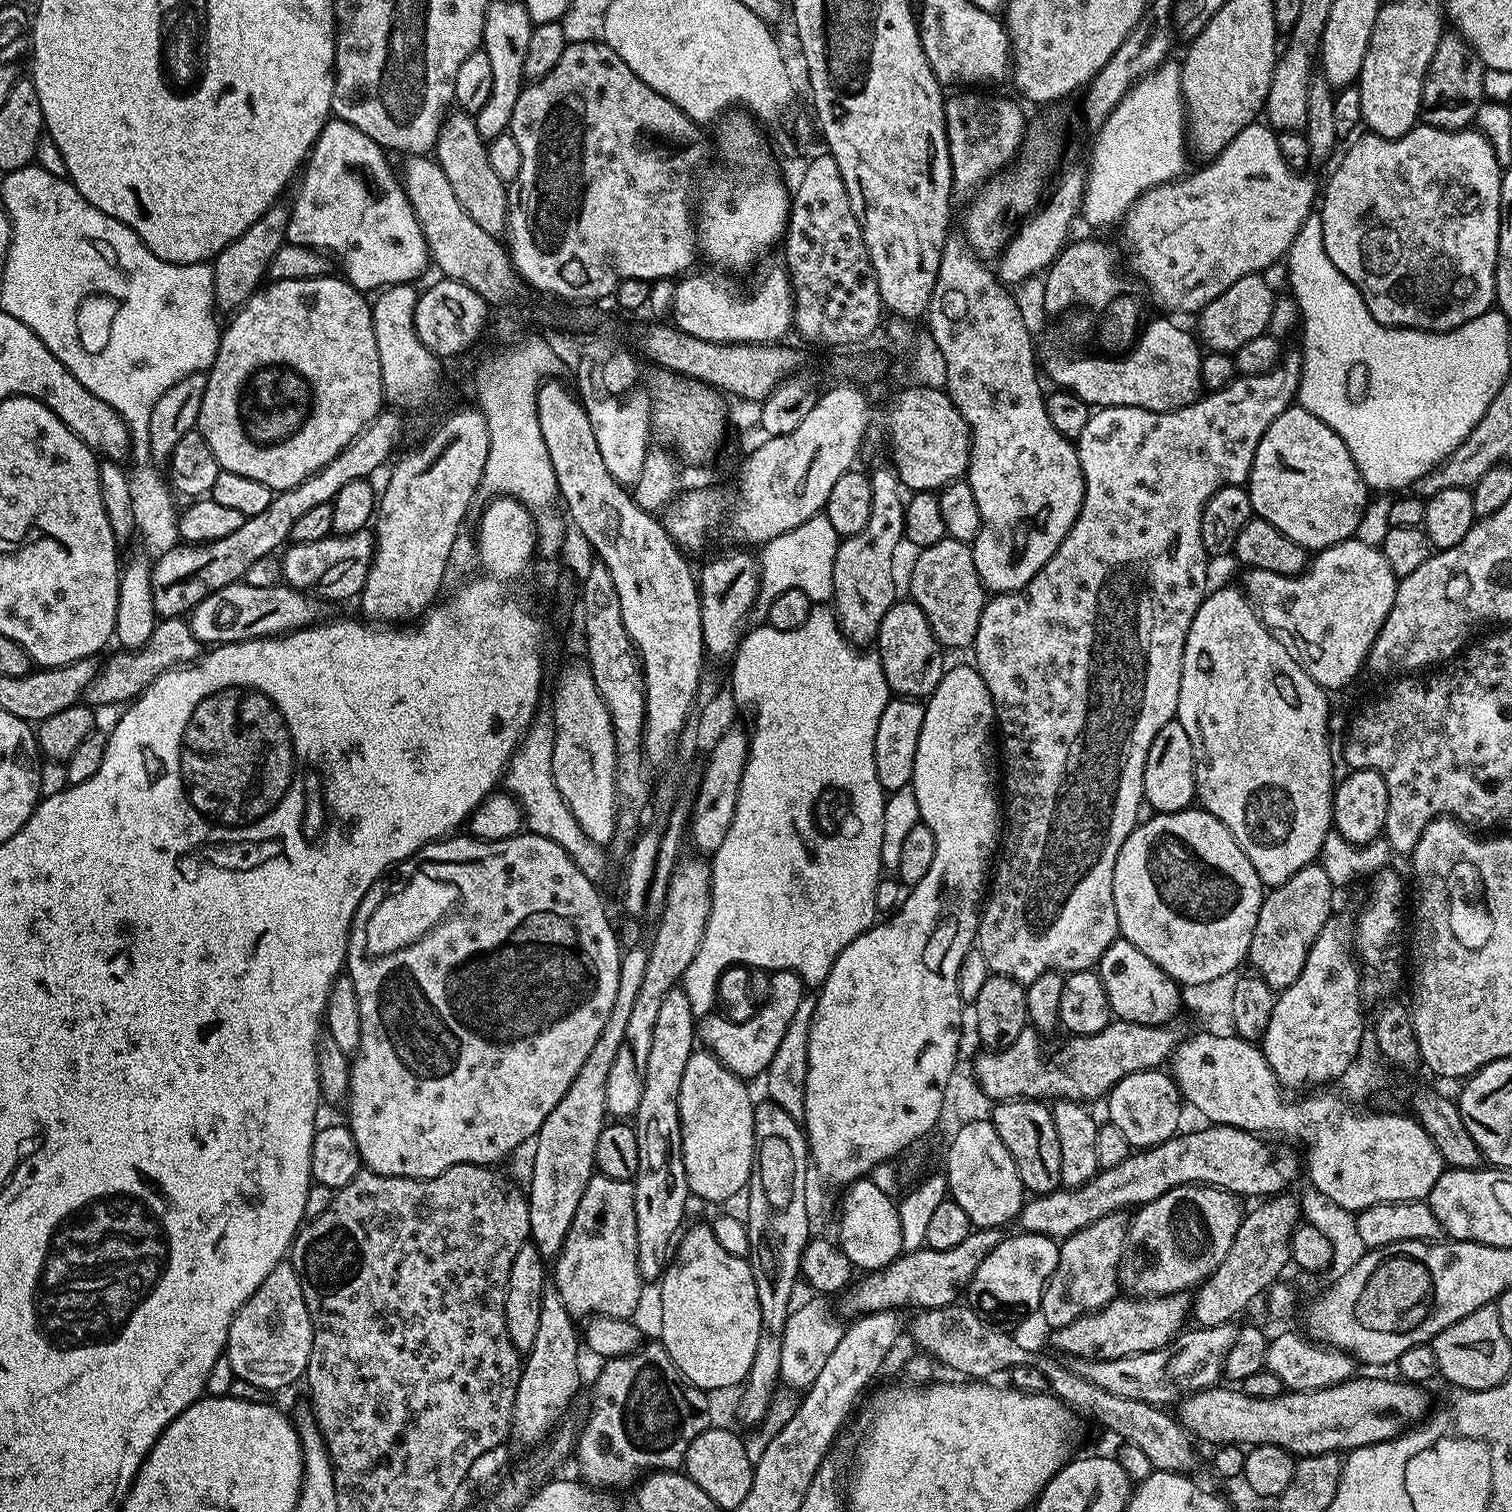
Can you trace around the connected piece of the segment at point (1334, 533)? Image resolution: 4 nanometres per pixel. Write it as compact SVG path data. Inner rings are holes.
M1299 406L1274 418L1266 434L1262 434L1246 487L1253 513L1309 550L1353 539L1370 495L1342 438L1326 422Z

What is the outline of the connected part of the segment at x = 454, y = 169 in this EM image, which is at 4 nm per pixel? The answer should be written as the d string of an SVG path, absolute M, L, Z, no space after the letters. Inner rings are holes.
M452 110L444 117L444 125L436 139L435 159L444 167L444 173L454 186L454 194L458 194L464 208L490 235L500 238L505 235L510 215L510 199L506 189L506 181L494 174L494 166L490 166L488 144L478 134L475 115L464 110Z

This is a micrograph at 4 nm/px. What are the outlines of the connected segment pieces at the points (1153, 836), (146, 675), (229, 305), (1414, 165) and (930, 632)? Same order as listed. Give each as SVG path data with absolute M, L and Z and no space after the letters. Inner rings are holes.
M1199 807L1186 808L1183 812L1152 814L1152 817L1148 821L1146 820L1137 823L1135 831L1128 836L1117 860L1114 883L1118 893L1120 932L1181 985L1191 986L1196 983L1208 982L1214 978L1221 978L1222 975L1235 973L1237 971L1236 967L1243 960L1245 963L1249 959L1252 950L1252 938L1256 935L1256 923L1260 917L1260 907L1264 904L1266 895L1266 885L1261 880L1256 867L1252 865L1251 857L1248 856L1240 840L1237 839L1223 821L1216 816L1211 816L1211 814L1201 810Z
M163 619L155 625L152 637L144 645L135 650L120 650L117 656L109 658L105 668L103 665L97 671L96 677L88 683L87 703L92 706L104 703L127 705L143 694L160 676L181 666L191 665L201 652L202 644L196 639L187 619Z
M273 206L269 208L254 226L250 226L236 240L230 241L222 251L216 255L214 271L216 273L216 307L221 313L235 313L244 307L244 303L252 297L252 293L261 287L268 271L268 264L272 256L277 254L280 247L286 243L288 235L288 217L290 215L287 207Z
M1427 122L1417 123L1416 127L1411 128L1404 136L1397 137L1396 140L1388 140L1385 136L1375 134L1364 134L1364 137L1345 154L1340 160L1340 165L1332 172L1332 177L1328 180L1328 189L1323 189L1322 204L1324 200L1324 212L1321 213L1321 220L1324 223L1324 244L1328 248L1328 257L1336 266L1338 266L1344 276L1353 280L1356 287L1359 288L1364 296L1368 309L1372 316L1379 324L1395 326L1397 328L1418 328L1426 332L1450 332L1452 329L1462 326L1466 322L1470 322L1474 318L1478 318L1482 313L1489 311L1496 304L1496 263L1500 254L1500 221L1502 219L1502 209L1500 206L1500 177L1502 175L1502 166L1496 157L1494 146L1491 145L1483 132L1475 127L1467 126L1457 128L1436 128Z
M897 599L892 609L884 615L878 633L879 647L882 649L889 689L904 698L928 698L944 677L946 652L936 639L936 629L929 613L919 603L908 600Z

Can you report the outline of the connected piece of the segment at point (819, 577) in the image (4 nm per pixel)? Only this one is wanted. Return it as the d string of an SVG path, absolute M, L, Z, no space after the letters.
M817 514L802 522L802 526L767 541L763 545L764 560L762 556L763 595L771 598L791 588L800 588L814 602L827 601L824 599L833 595L834 568L841 539L841 534L829 522L827 515Z

